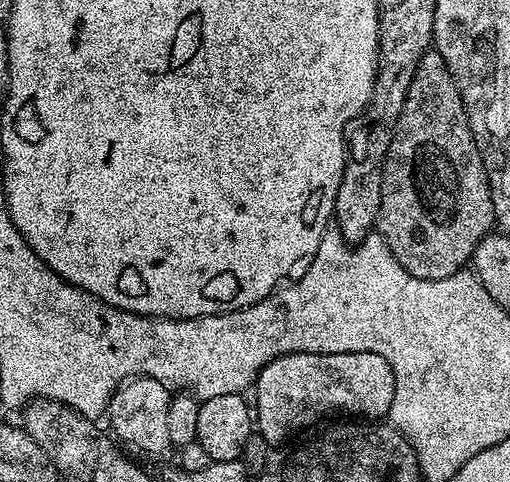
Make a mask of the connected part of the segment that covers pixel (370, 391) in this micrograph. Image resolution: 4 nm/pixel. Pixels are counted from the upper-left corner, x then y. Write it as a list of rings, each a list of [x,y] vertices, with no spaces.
[[[293,353],[279,355],[265,365],[255,378],[253,419],[258,434],[278,445],[286,435],[318,421],[322,415],[344,411],[347,417],[379,421],[390,416],[393,405],[393,369],[377,353]]]

